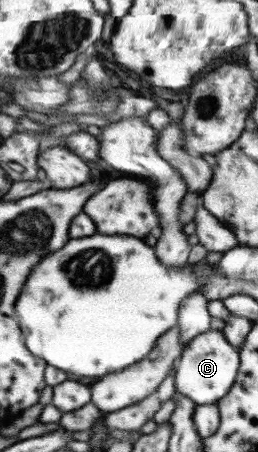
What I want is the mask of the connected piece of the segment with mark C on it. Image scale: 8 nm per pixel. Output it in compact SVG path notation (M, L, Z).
M208 330L206 333L194 337L184 348L184 353L177 362L176 391L190 397L197 405L213 405L224 400L233 391L241 369L241 353L224 335L223 331Z

